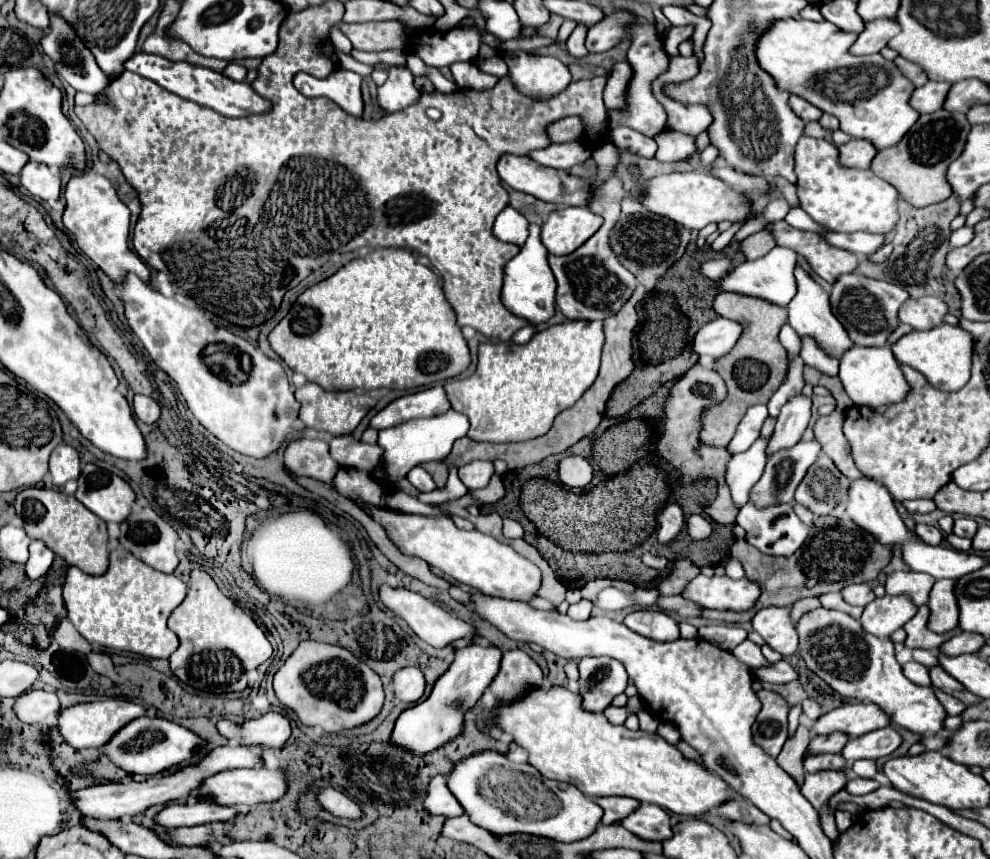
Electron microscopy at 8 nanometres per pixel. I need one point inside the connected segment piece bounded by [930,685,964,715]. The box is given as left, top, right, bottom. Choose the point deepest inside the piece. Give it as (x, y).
(954, 707)

